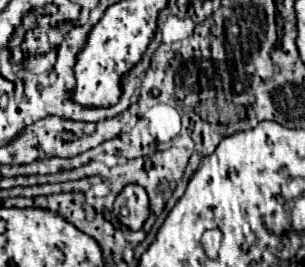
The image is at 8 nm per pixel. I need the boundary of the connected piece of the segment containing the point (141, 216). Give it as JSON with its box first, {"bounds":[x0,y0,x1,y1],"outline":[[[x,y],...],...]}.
{"bounds":[117,185,149,231],"outline":[[[127,185],[119,193],[117,201],[119,201],[117,205],[121,207],[119,221],[131,231],[139,231],[145,219],[149,217],[149,203],[147,203],[147,193],[143,191],[143,187]]]}

